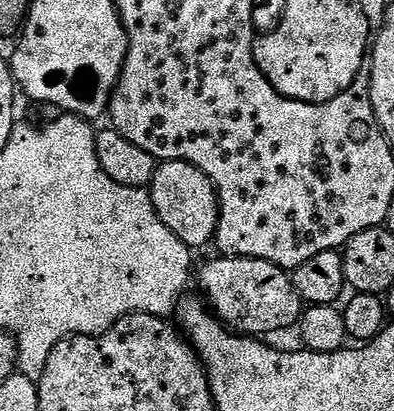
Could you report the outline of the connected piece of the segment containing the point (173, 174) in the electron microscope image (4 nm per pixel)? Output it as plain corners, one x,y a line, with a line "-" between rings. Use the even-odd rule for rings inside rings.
176,159
160,162
156,166
149,190
157,209
157,217
161,217
161,221
165,221
165,225
169,225
169,229
177,233
177,237
181,237
186,247
198,249
214,240
219,224
219,195
209,177
201,173
201,169

